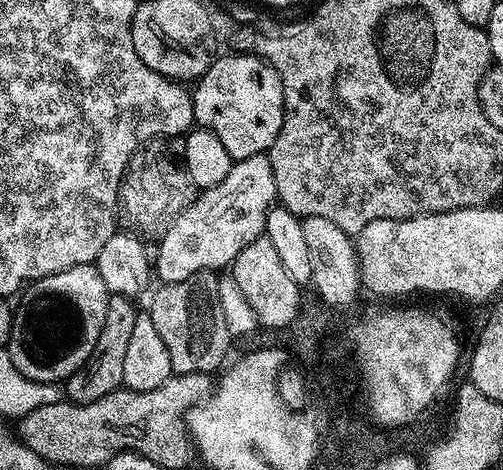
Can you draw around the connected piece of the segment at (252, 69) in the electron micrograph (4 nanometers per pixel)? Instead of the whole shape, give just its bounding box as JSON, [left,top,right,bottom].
[191,52,282,160]

